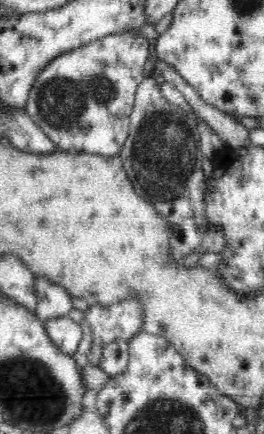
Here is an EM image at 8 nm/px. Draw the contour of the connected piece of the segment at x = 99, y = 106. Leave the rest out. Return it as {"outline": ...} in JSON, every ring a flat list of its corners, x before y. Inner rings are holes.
{"outline":[[124,31,107,34,79,49,61,54,38,74,33,89,30,90,26,114,41,126,41,130,61,151,90,153,102,157,118,155,129,136,129,116,133,110,135,94,145,78,144,68,153,52,152,43,144,35]]}

